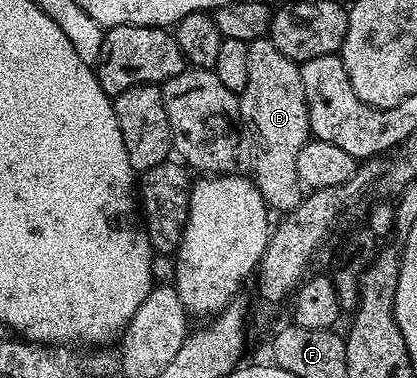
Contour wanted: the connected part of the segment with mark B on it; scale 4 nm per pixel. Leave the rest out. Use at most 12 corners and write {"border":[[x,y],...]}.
{"border":[[270,38],[247,46],[239,120],[268,208],[302,200],[312,139],[299,65]]}

